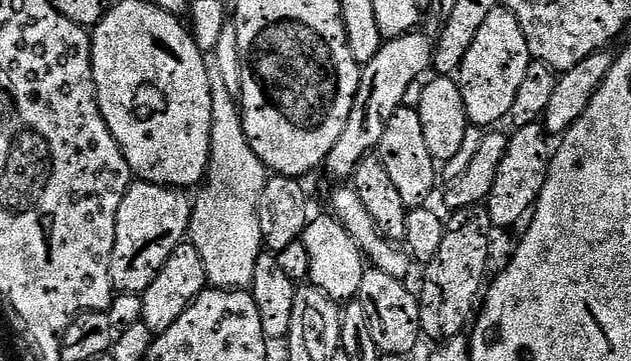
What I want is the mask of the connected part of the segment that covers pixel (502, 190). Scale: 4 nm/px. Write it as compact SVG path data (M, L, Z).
M540 123L517 127L511 132L506 157L502 157L502 165L498 165L498 177L494 177L494 189L490 189L486 200L493 228L512 227L520 222L523 224L529 218L546 185L550 162L548 142L550 142L549 136Z

